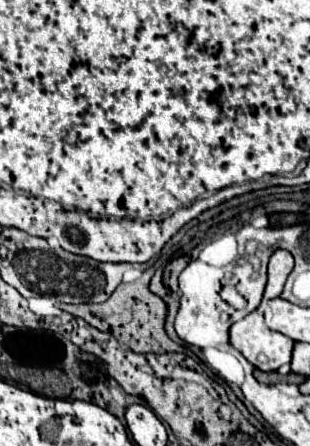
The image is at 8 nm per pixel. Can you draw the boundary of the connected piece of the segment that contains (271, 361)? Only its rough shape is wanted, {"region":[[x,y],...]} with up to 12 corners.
{"region":[[255,309],[229,343],[257,369],[291,361],[293,339],[273,333]]}

